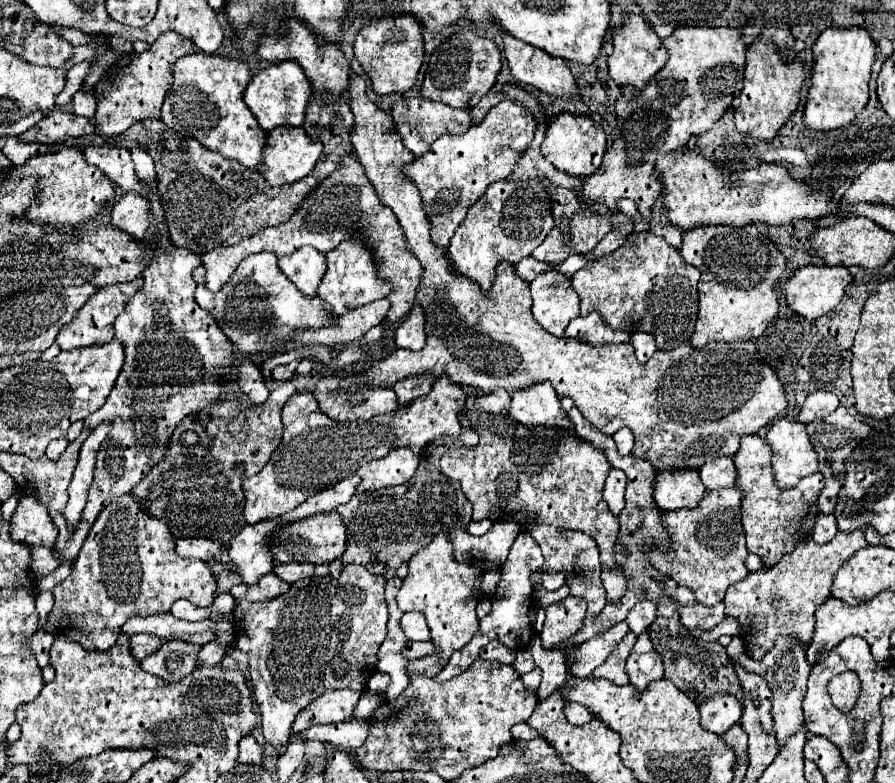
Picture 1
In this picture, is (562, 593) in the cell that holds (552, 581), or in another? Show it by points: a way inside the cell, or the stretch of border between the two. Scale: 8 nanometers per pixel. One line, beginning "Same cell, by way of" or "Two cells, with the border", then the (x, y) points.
Two cells, with the border (543, 573), (543, 586), (548, 591), (557, 591), (558, 589), (560, 589), (560, 587), (562, 587), (562, 585), (565, 584)

